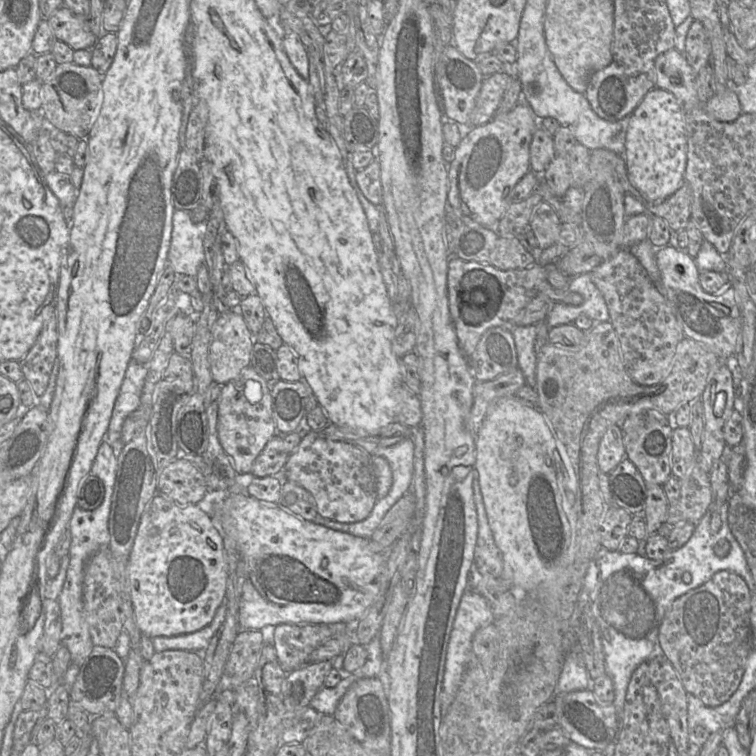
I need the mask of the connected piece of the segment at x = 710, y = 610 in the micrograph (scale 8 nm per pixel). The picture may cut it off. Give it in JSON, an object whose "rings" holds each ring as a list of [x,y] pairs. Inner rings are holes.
{"rings":[[[719,571],[703,585],[677,598],[660,623],[658,652],[670,662],[686,692],[696,696],[706,706],[716,707],[726,702],[741,682],[747,658],[753,648],[751,595],[740,576],[729,571]]]}

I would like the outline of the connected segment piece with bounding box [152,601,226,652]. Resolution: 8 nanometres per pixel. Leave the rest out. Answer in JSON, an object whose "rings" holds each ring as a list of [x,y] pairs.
{"rings":[[[226,601],[219,606],[210,624],[193,633],[152,638],[154,649],[156,652],[168,650],[201,652],[223,625],[225,617]]]}

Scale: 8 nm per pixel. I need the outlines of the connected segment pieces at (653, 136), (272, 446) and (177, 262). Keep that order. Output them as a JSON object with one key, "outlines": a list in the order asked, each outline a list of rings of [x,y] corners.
{"outlines":[[[[655,87],[637,105],[630,115],[624,159],[630,182],[650,202],[667,199],[682,185],[687,164],[687,131],[684,107],[673,93]]],[[[275,434],[255,459],[250,473],[257,478],[279,475],[285,467],[288,456],[283,435]]],[[[174,211],[167,264],[175,273],[197,275],[204,264],[204,231],[205,222],[193,222],[189,211]]]]}

